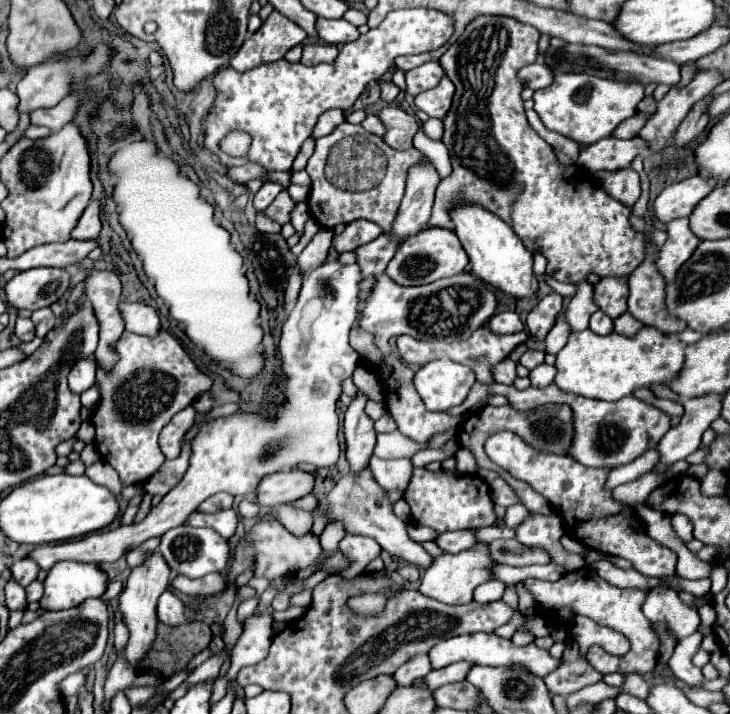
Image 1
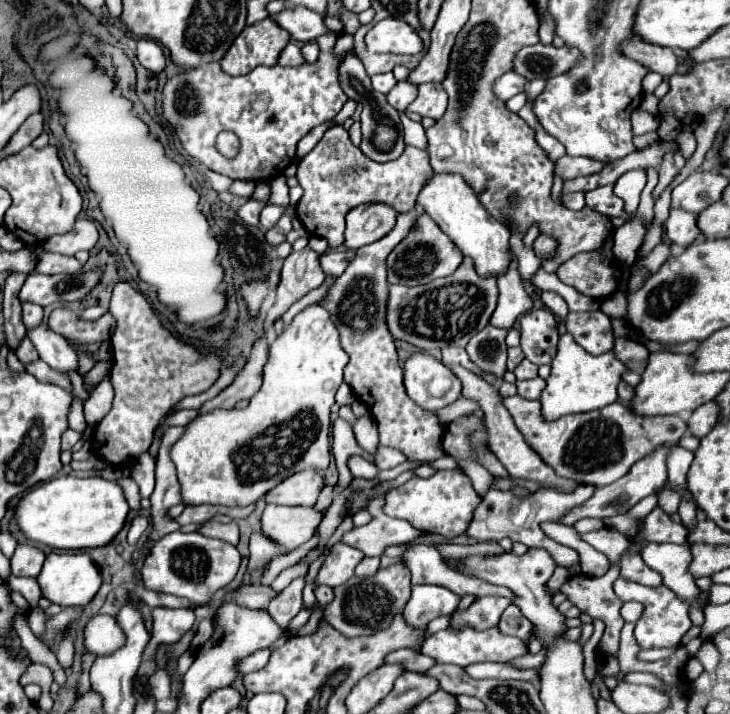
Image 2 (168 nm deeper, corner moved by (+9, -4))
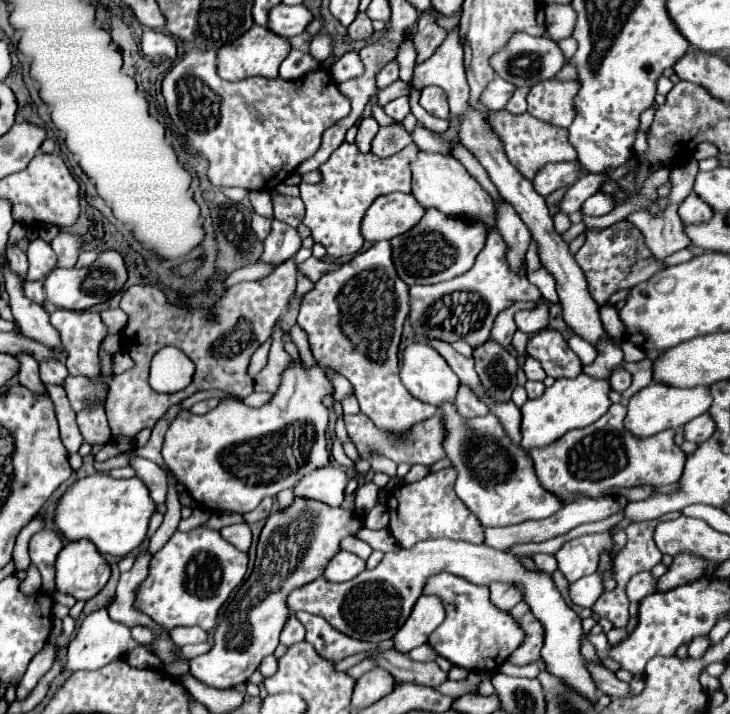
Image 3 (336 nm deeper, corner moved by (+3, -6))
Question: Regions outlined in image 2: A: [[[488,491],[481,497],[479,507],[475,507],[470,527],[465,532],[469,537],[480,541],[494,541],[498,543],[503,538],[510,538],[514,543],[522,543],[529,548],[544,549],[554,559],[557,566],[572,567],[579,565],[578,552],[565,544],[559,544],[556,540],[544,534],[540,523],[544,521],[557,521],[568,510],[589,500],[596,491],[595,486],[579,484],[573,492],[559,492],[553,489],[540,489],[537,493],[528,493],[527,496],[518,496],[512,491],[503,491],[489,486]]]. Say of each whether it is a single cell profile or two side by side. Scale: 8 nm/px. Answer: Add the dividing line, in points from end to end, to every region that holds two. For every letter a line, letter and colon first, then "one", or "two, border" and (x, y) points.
A: one

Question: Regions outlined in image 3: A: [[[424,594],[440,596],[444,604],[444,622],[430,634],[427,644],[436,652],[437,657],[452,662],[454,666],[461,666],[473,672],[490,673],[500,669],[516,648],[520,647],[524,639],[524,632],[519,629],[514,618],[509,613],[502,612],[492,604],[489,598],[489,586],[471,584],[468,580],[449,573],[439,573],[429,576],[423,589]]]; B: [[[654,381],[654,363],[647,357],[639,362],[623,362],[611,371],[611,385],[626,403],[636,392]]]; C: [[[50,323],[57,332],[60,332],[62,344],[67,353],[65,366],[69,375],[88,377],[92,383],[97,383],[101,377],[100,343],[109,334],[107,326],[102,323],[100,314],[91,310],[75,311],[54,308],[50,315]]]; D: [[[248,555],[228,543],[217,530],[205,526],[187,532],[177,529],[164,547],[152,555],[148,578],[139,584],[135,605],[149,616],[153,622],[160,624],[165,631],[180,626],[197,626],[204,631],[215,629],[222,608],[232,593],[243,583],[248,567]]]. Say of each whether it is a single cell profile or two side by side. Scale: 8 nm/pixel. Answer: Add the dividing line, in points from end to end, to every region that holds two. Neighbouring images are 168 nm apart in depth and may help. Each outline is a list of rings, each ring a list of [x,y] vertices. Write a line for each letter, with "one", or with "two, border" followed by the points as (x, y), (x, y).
A: one
B: two, border (621, 364), (630, 374), (631, 378), (630, 384), (622, 394)
C: one
D: one

